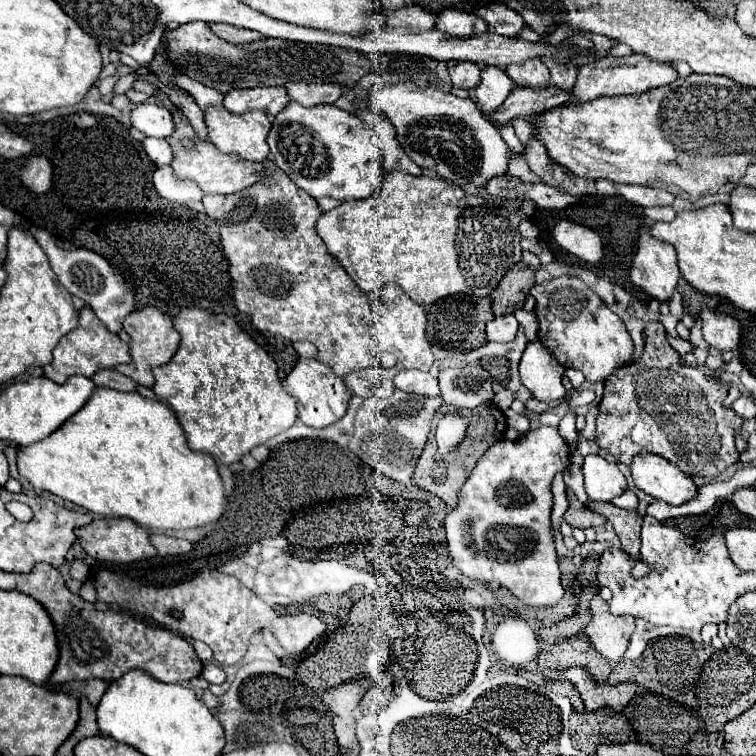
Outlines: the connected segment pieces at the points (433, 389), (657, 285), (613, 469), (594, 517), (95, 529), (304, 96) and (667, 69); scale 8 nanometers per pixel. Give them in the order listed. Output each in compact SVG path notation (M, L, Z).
M409 369L409 371L399 371L393 379L395 387L401 391L409 391L415 395L423 397L439 397L439 385L437 379L431 373Z
M649 223L643 227L639 237L639 253L633 259L629 273L631 281L647 291L657 301L671 301L677 281L679 267L675 263L675 249L649 235Z
M587 455L583 463L585 491L591 501L611 501L627 489L627 479L615 463L607 463L599 455Z
M567 489L567 499L569 499L569 509L565 511L563 519L571 525L571 527L579 527L579 529L587 529L587 527L601 527L605 525L605 519L597 513L593 513L591 509L587 509L575 495L571 489Z
M111 517L111 519L91 521L89 525L75 529L75 535L77 535L79 545L97 561L133 563L133 561L141 561L141 559L149 559L149 557L157 555L155 547L149 543L149 533L141 525L137 525L135 521L131 521L127 517Z
M287 83L285 91L289 99L301 103L303 107L335 103L343 93L335 83Z
M629 55L629 57L599 57L591 63L585 63L579 67L577 81L573 85L573 97L577 103L587 103L597 97L617 97L617 95L639 95L645 91L651 91L661 85L669 85L677 79L675 69L669 63L659 63L653 59L647 59L645 55Z

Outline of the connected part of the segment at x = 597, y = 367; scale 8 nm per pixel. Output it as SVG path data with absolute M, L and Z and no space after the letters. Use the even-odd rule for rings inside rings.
M557 277L535 285L531 295L537 299L535 315L539 321L539 341L555 355L563 367L583 371L589 383L603 381L633 357L633 341L623 321L577 277ZM577 307L583 307L577 315Z

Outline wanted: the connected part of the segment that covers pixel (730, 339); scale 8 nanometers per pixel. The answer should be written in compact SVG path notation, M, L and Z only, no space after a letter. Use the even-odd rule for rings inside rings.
M701 311L699 319L703 323L703 339L719 353L737 351L741 339L741 325L735 317L717 311Z

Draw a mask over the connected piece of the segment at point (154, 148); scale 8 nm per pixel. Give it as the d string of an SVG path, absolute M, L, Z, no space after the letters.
M145 137L143 147L145 147L145 153L151 157L151 161L155 165L169 165L171 159L173 159L169 143L161 137Z

